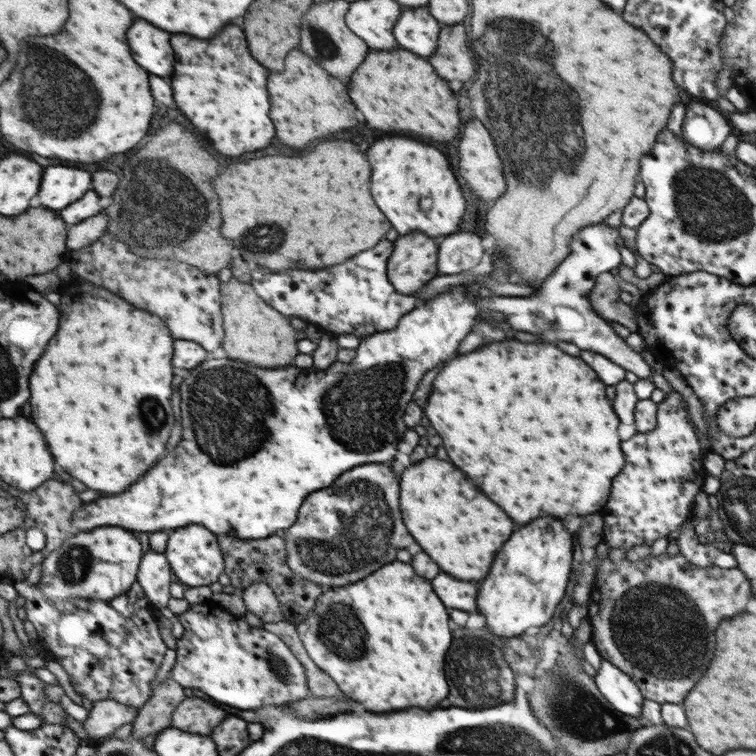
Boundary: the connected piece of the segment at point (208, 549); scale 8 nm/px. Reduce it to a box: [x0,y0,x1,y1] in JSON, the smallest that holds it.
[165,525,226,587]

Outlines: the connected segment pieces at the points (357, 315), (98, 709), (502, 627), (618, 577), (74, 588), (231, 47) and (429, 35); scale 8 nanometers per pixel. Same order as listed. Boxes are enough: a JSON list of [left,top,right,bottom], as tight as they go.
[[250,240,425,339],[82,699,139,740],[479,516,571,636],[585,554,750,705],[37,526,143,600],[171,26,277,156],[393,6,439,56]]

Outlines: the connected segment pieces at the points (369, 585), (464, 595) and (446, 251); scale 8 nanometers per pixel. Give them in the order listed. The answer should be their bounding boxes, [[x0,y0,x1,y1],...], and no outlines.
[[296,562,451,712],[431,574,477,612],[439,232,483,275]]

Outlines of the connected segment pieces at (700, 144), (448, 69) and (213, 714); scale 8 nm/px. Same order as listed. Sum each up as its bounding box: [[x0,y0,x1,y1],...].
[[681,101,731,151],[427,24,475,82],[172,698,227,736]]

